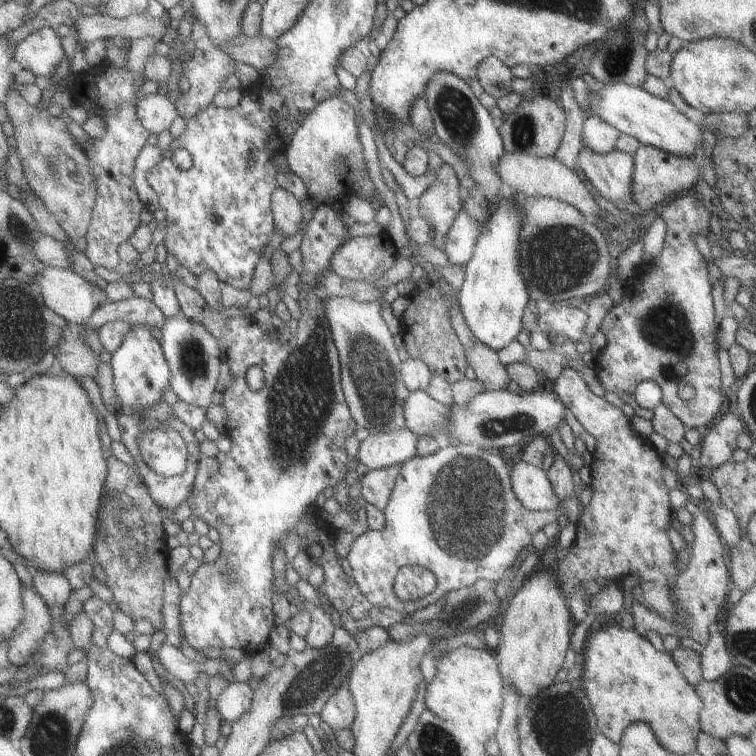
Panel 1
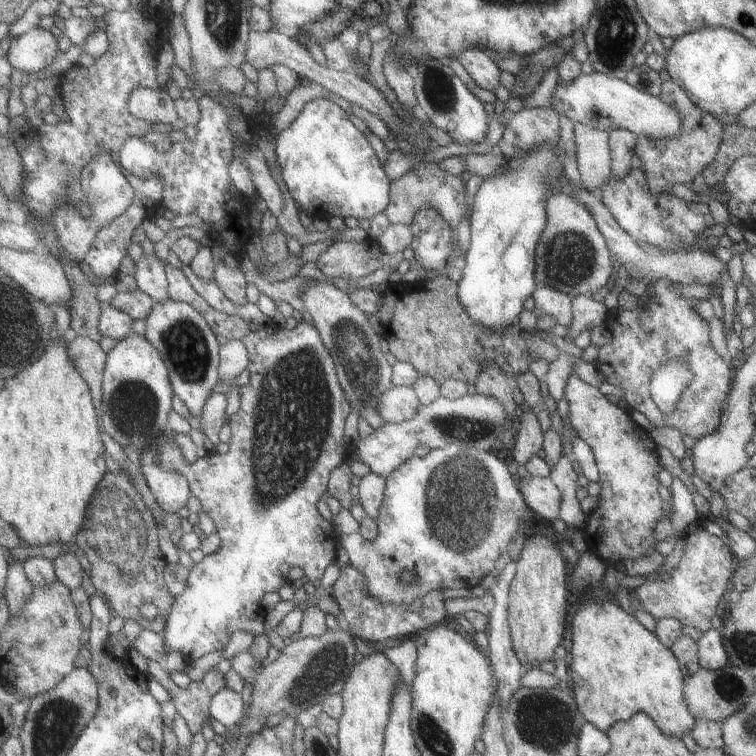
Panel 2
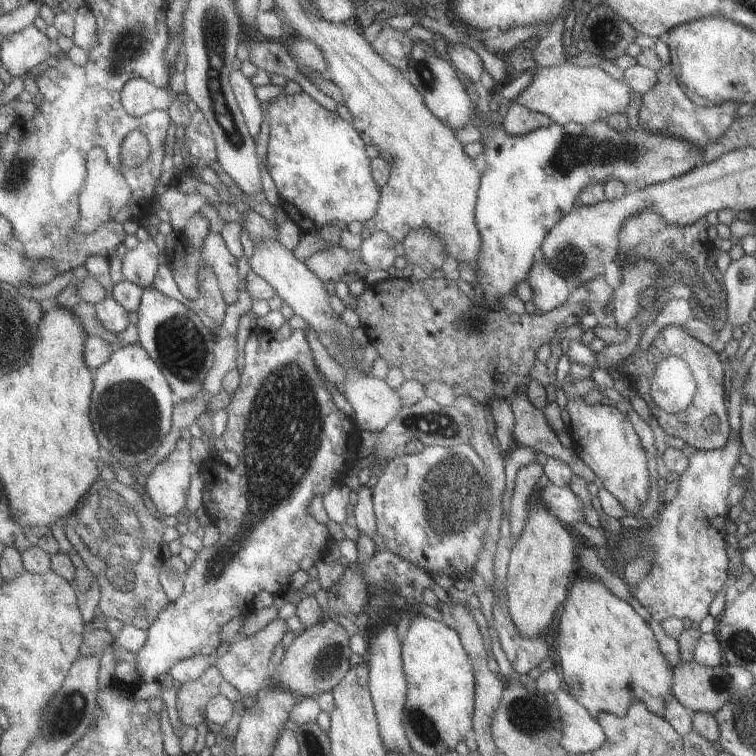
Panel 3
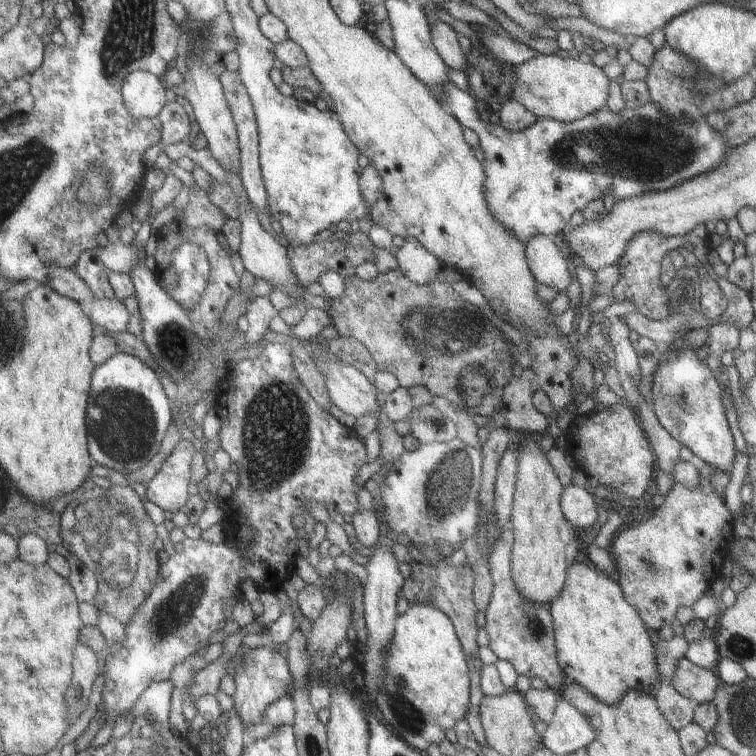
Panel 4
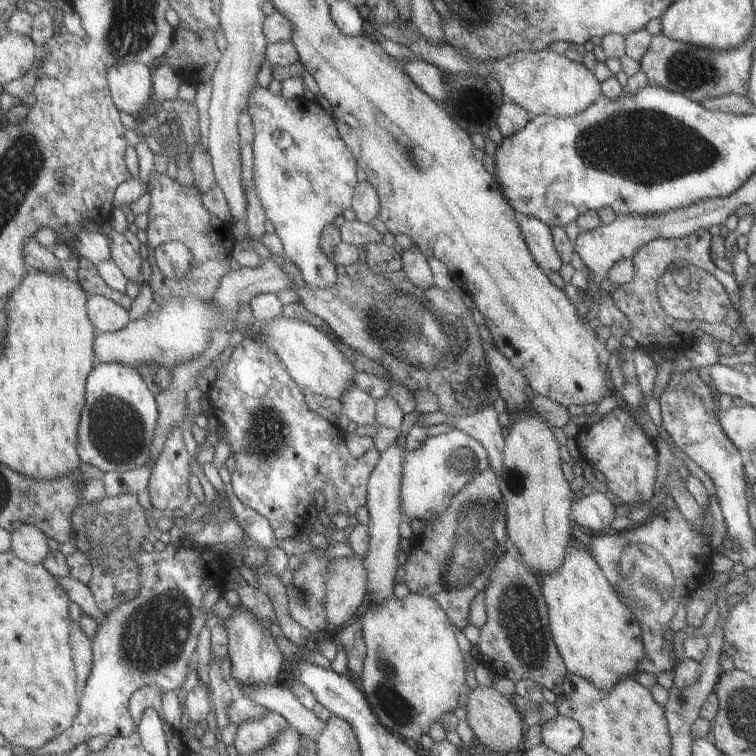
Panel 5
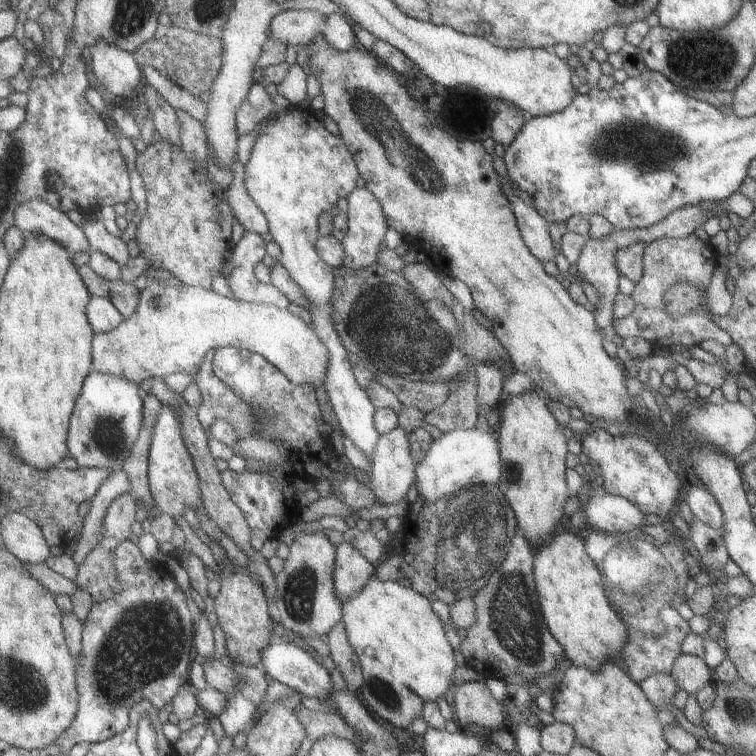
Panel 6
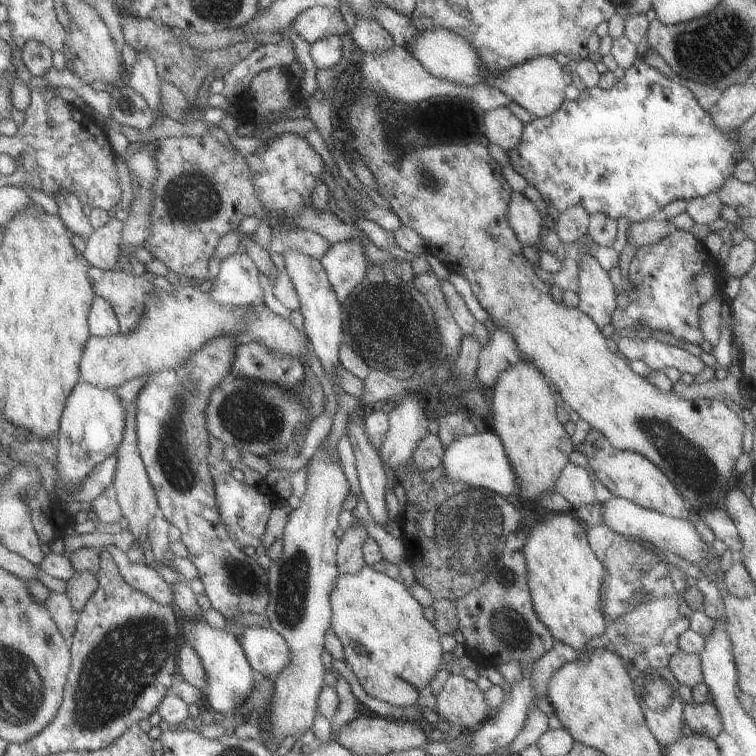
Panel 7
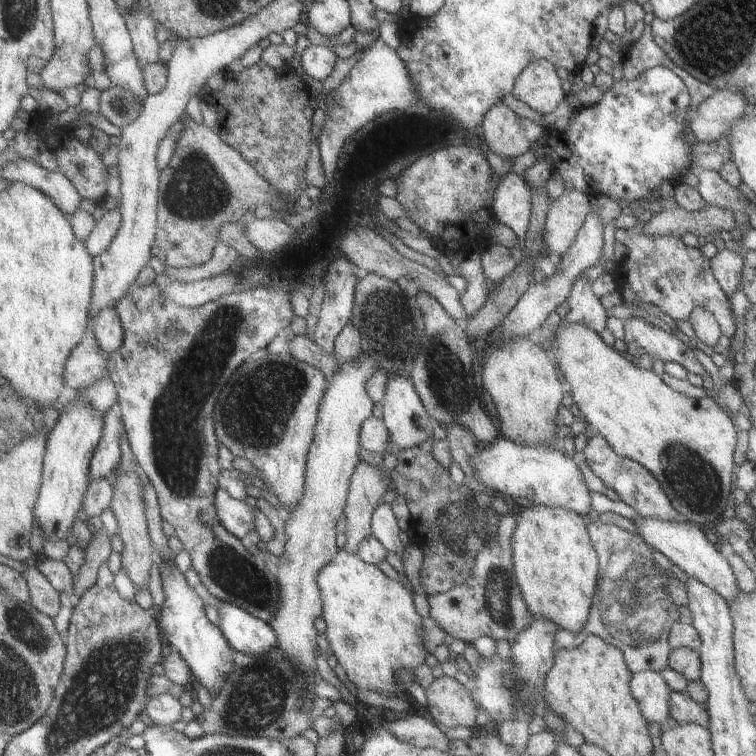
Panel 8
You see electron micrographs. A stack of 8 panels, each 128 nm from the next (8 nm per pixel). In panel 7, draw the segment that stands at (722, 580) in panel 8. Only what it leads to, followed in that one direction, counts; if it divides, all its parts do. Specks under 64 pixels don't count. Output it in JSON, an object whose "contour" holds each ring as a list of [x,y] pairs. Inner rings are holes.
{"contour":[[[611,496],[601,504],[601,513],[604,524],[618,534],[641,540],[651,544],[661,554],[671,553],[699,568],[701,576],[713,581],[721,579],[724,573],[720,568],[720,556],[709,544],[705,544],[695,532],[692,516],[688,519],[677,519],[656,511],[640,508],[620,497]]]}

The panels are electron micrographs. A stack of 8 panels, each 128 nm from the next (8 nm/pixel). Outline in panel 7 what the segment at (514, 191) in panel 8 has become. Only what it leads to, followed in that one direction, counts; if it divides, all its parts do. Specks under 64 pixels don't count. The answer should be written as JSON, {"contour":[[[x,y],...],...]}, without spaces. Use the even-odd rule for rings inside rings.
{"contour":[[[511,190],[508,196],[505,219],[510,230],[520,244],[532,246],[537,241],[543,220],[540,219],[533,202],[525,198],[522,192]]]}

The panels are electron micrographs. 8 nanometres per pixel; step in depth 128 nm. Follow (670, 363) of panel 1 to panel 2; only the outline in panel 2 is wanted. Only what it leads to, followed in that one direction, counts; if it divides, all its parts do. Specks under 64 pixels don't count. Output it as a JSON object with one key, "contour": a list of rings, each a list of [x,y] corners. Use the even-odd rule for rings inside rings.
{"contour":[[[660,279],[657,281],[653,281],[654,286],[653,290],[655,291],[656,298],[655,301],[649,305],[647,310],[637,310],[637,312],[631,312],[631,311],[625,311],[622,309],[613,308],[612,310],[607,310],[606,314],[606,320],[605,324],[608,327],[608,330],[611,332],[612,338],[610,342],[607,342],[604,346],[599,347],[599,352],[597,352],[597,358],[593,362],[594,367],[596,370],[605,377],[605,380],[607,383],[618,386],[621,389],[624,390],[624,399],[622,400],[622,403],[629,409],[636,410],[643,414],[645,418],[649,421],[652,428],[657,427],[668,427],[671,429],[674,429],[675,431],[678,431],[682,436],[689,436],[693,438],[693,440],[697,441],[701,438],[704,438],[705,436],[711,435],[711,432],[714,432],[719,425],[720,417],[722,414],[721,410],[721,404],[723,404],[723,400],[725,400],[727,396],[727,391],[729,390],[729,377],[731,376],[731,363],[725,362],[722,360],[721,357],[719,357],[713,350],[713,348],[710,346],[709,340],[708,340],[708,324],[701,320],[697,314],[695,314],[694,310],[690,308],[690,301],[694,300],[694,298],[678,298],[673,291],[671,291],[671,285],[676,285],[675,283],[669,283],[668,281],[665,281],[664,279]],[[685,354],[687,358],[688,368],[692,375],[692,380],[688,383],[687,387],[684,387],[683,393],[681,393],[681,397],[679,398],[679,402],[677,402],[677,407],[675,408],[673,413],[661,414],[661,412],[652,404],[652,401],[649,399],[648,396],[648,379],[650,376],[650,373],[652,371],[655,371],[665,360],[665,358],[671,358],[671,357],[677,357],[678,355]]]}

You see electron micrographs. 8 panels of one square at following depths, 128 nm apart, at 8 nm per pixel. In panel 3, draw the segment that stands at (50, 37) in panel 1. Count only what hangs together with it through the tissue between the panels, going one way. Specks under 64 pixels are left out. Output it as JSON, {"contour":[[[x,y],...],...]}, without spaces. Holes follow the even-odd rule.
{"contour":[[[28,25],[18,32],[5,35],[1,49],[2,66],[14,77],[26,76],[35,67],[45,63],[51,54],[61,51],[57,41],[52,41]]]}

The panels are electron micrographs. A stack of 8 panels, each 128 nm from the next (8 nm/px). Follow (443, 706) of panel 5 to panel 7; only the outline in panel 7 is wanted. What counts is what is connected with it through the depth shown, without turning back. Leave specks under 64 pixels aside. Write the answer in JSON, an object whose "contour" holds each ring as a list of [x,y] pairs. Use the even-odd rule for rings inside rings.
{"contour":[[[367,565],[357,573],[339,572],[330,600],[333,608],[330,628],[341,640],[344,662],[363,690],[371,697],[397,707],[413,706],[417,698],[417,690],[413,688],[427,684],[429,678],[439,670],[441,648],[435,628],[423,618],[421,606],[409,596],[403,582],[399,578],[389,578],[387,574],[381,574],[373,565]]]}

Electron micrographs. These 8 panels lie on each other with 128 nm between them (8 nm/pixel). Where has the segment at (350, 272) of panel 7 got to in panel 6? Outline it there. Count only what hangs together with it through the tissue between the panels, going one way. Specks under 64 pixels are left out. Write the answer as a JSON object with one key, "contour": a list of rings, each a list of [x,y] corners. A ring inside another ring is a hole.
{"contour":[[[366,187],[355,188],[354,192],[346,198],[348,201],[348,230],[342,239],[344,260],[341,267],[351,268],[357,271],[372,266],[378,260],[380,252],[379,244],[383,242],[385,232],[390,229],[387,214],[382,208],[381,202]]]}

